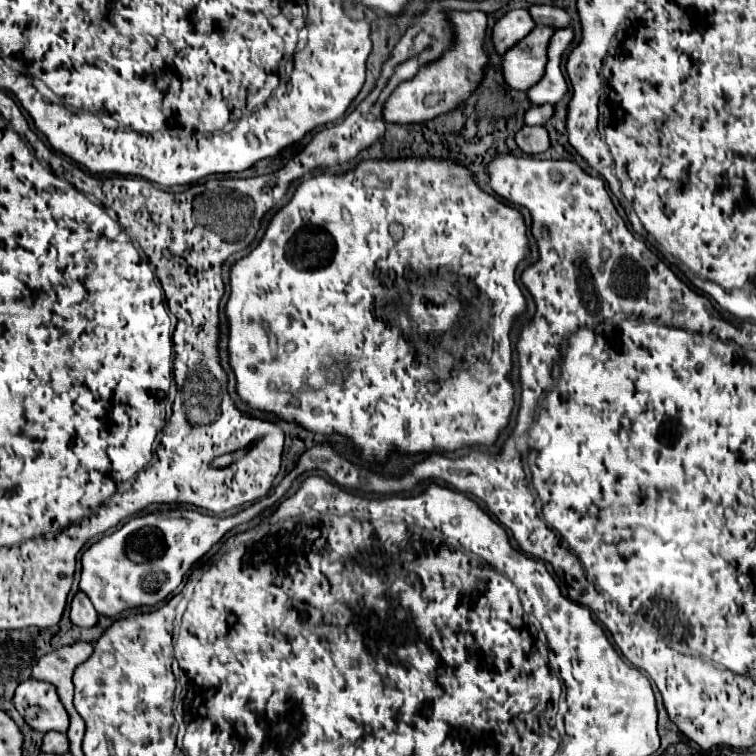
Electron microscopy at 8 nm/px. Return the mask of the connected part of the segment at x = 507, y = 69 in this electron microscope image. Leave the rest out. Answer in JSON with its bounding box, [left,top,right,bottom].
[500,26,554,90]

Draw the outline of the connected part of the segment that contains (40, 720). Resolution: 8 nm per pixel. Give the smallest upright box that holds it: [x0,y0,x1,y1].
[14,680,68,734]

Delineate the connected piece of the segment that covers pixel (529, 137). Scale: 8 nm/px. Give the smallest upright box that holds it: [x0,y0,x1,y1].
[514,126,550,154]

